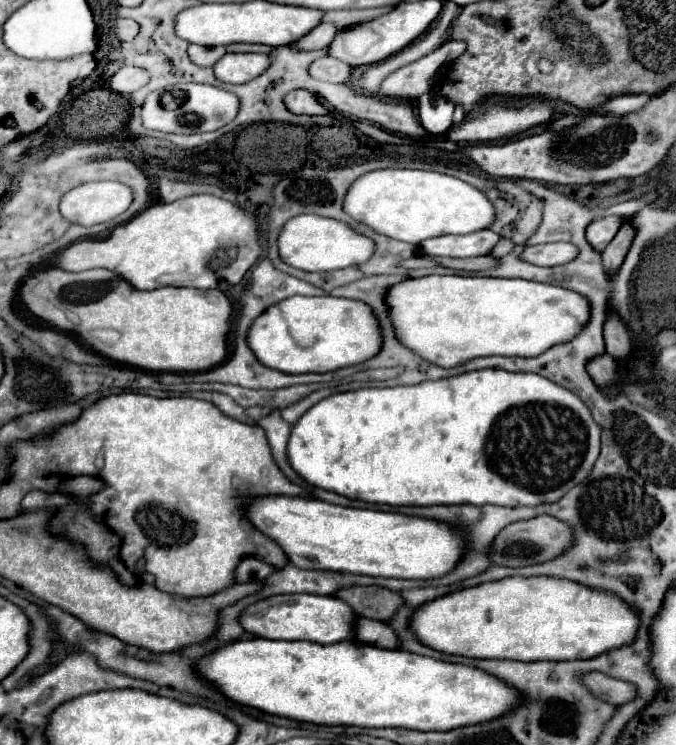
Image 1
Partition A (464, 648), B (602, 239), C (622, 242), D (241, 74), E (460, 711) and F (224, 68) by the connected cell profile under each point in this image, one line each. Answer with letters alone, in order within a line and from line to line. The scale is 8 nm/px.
A
B
C
D F
E

